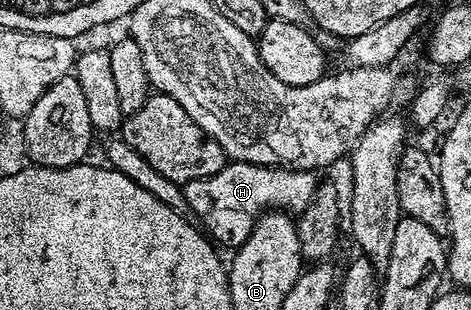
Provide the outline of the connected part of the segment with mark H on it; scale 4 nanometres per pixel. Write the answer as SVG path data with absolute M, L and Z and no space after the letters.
M229 160L218 171L209 177L183 182L182 188L186 197L186 203L190 203L192 217L202 226L203 232L217 246L229 245L229 250L236 250L250 235L252 228L256 226L256 220L269 209L272 211L287 211L292 215L299 215L306 209L318 186L318 178L315 172L306 169L289 169L287 167L273 167L271 165L255 165L245 161Z

